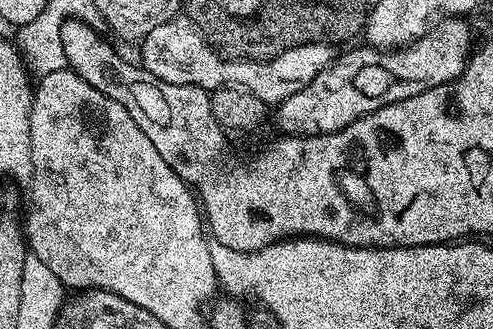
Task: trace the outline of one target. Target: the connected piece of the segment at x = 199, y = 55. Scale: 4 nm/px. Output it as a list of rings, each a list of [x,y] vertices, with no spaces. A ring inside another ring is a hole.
[[[175,17],[164,21],[164,25],[156,25],[156,29],[152,29],[152,33],[148,33],[140,40],[140,47],[142,47],[140,66],[151,80],[160,83],[171,83],[172,85],[205,87],[207,89],[215,87],[243,87],[249,91],[254,91],[256,97],[260,97],[268,105],[277,105],[282,100],[292,97],[292,93],[307,87],[321,71],[325,71],[336,59],[336,55],[330,52],[333,50],[325,43],[300,45],[296,49],[288,49],[288,53],[284,53],[267,63],[253,63],[243,59],[223,58],[210,46],[210,42],[202,36],[202,32],[199,31],[193,21],[185,17]]]

